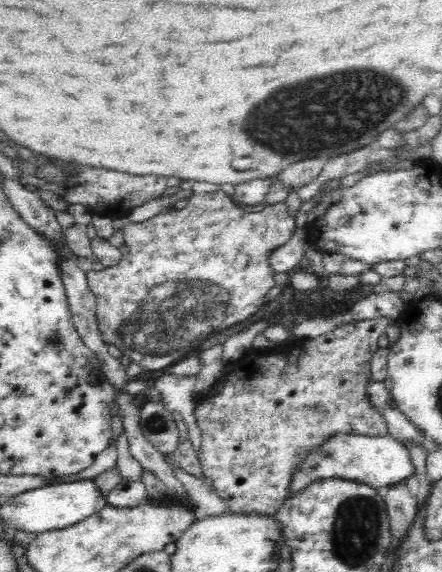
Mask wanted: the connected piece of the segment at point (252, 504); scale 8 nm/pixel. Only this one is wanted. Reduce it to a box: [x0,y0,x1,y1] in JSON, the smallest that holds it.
[194,317,396,516]

